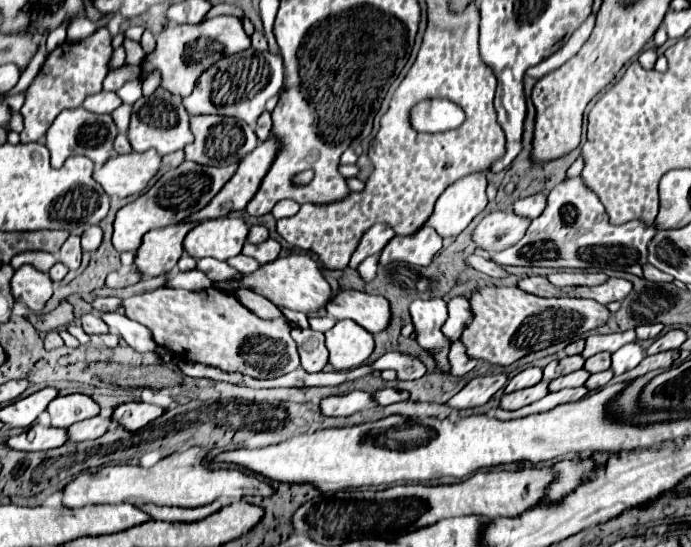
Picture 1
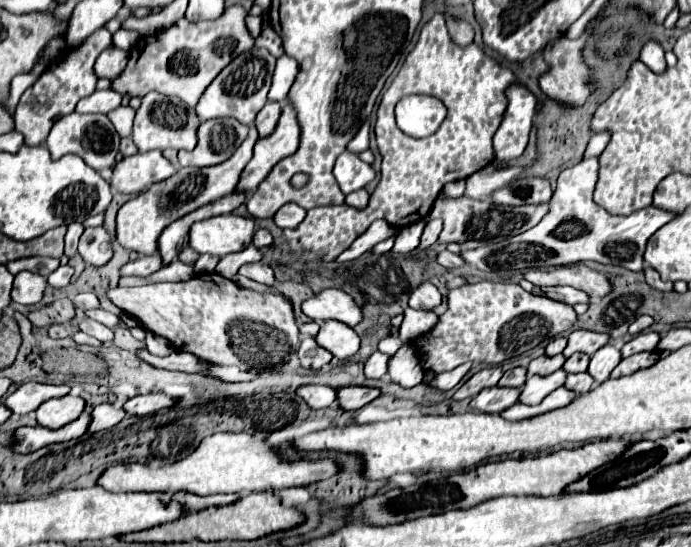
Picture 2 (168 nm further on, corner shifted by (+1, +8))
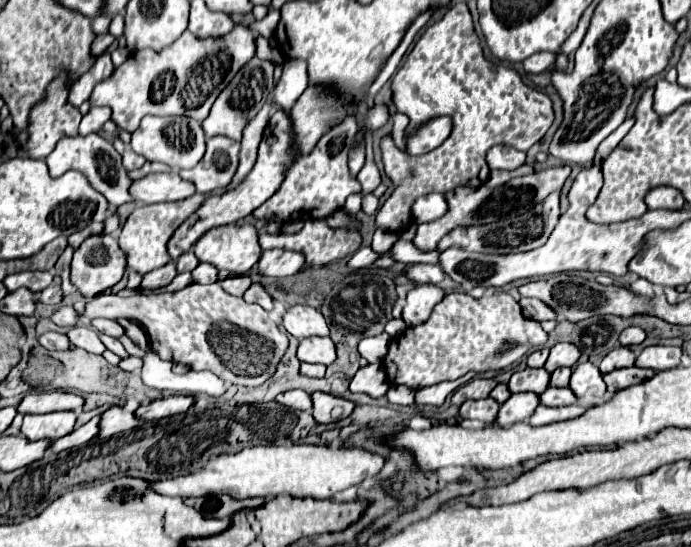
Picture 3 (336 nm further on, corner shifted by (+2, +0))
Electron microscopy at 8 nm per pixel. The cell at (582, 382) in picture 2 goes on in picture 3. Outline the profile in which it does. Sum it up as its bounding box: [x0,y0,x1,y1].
[540,387,578,407]

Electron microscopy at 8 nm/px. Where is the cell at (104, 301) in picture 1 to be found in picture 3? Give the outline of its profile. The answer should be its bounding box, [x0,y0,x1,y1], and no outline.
[50,307,78,327]

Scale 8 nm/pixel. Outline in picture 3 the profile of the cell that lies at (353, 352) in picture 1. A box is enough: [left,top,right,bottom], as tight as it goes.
[296,337,336,365]

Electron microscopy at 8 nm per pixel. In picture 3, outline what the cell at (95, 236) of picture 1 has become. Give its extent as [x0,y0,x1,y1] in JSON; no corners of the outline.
[70,235,126,299]

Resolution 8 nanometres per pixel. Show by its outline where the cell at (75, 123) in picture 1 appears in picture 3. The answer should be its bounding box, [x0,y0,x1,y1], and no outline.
[46,133,134,207]

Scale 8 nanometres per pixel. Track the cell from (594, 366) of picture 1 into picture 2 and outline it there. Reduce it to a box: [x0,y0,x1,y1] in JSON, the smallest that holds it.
[563,353,589,373]

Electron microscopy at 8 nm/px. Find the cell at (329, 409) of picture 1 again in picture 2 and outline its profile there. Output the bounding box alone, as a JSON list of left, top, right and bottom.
[297,385,337,409]

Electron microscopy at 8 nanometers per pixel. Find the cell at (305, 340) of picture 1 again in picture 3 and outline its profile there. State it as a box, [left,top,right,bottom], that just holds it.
[300,363,326,377]

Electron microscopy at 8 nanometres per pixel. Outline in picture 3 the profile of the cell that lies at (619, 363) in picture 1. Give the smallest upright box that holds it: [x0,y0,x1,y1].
[568,363,606,401]

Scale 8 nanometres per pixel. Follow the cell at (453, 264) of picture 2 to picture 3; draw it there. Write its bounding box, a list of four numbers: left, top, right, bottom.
[404,265,446,285]

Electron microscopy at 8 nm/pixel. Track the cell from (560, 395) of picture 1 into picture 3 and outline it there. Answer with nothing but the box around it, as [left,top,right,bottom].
[530,405,586,427]

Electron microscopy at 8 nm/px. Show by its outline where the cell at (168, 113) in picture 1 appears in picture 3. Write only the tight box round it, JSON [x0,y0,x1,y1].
[130,117,206,171]

